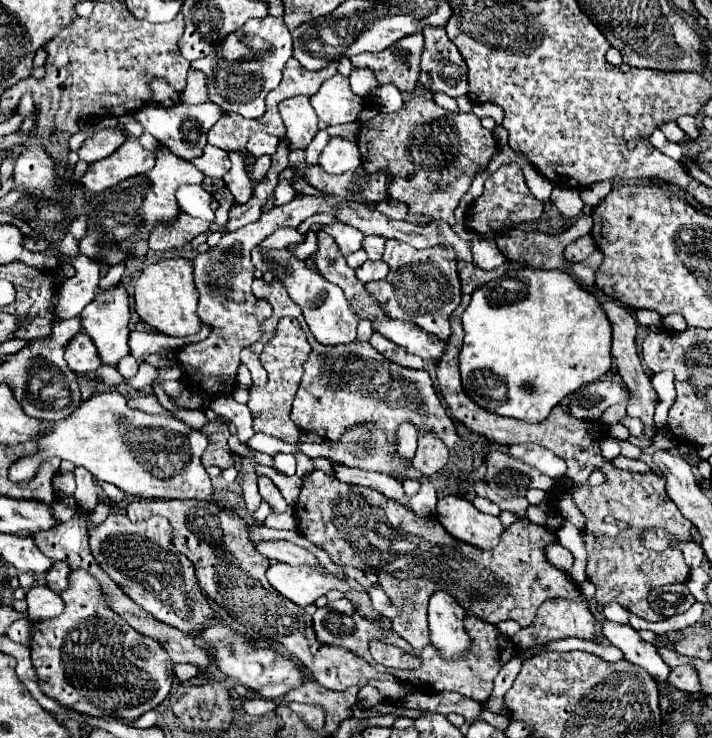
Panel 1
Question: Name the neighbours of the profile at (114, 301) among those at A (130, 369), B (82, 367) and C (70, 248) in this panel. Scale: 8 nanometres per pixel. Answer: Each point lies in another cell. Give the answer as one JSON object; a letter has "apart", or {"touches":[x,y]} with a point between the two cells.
{"A":{"touches":[121,358]},"B":{"touches":[94,344]},"C":"apart"}

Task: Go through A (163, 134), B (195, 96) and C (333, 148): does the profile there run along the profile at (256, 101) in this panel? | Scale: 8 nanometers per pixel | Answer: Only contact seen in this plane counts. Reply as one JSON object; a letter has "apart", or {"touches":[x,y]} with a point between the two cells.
{"A":{"touches":[217,105]},"B":{"touches":[205,80]},"C":"apart"}

